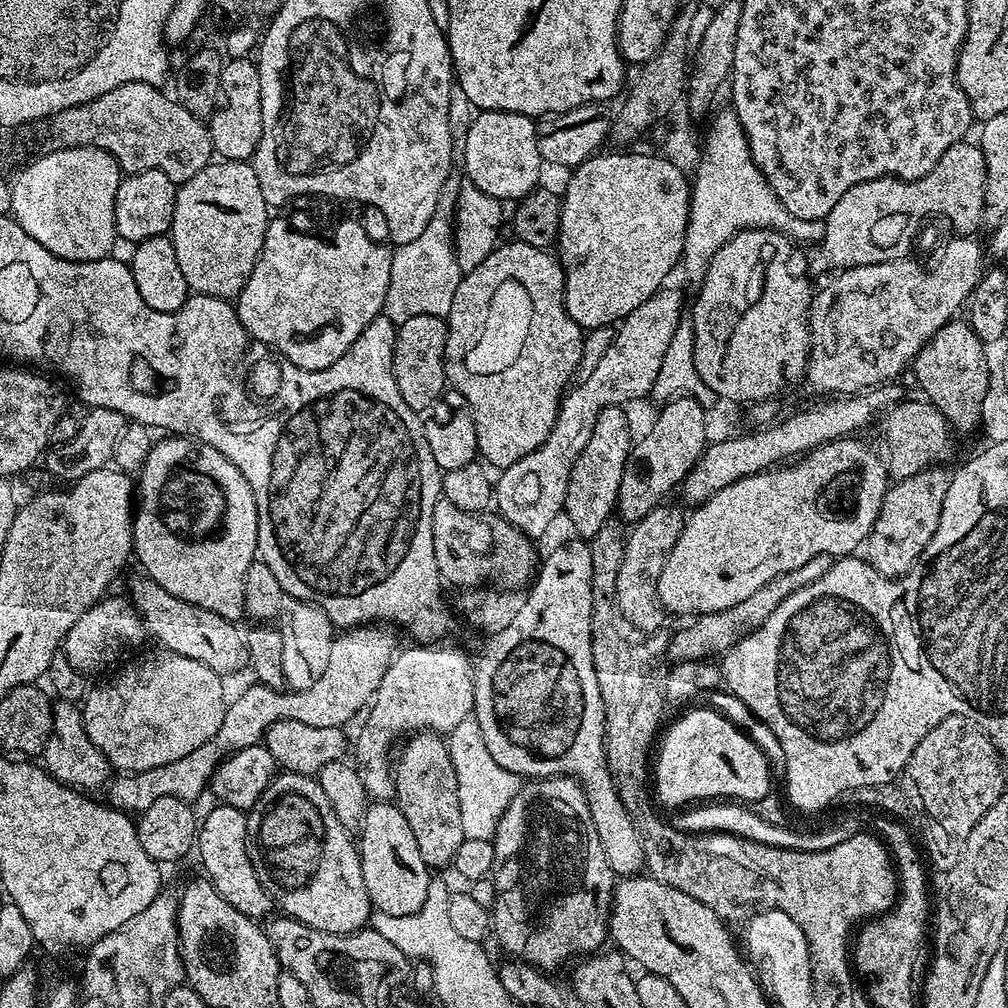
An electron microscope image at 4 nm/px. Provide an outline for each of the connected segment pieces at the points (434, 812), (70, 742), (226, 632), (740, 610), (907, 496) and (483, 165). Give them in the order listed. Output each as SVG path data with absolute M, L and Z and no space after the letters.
M427 731L409 735L403 744L400 757L395 757L394 760L395 803L402 810L402 814L406 814L406 822L410 822L410 830L414 830L414 839L418 841L418 851L429 869L444 868L447 864L449 867L455 861L458 848L462 846L465 838L462 830L462 810L458 810L458 778L454 774L454 762L450 762L448 741L443 735Z
M57 699L52 706L52 733L42 753L43 767L56 780L71 784L77 790L103 789L113 779L114 769L111 762L102 754L86 734L84 713L73 701Z
M139 578L132 584L130 599L136 610L144 619L147 635L157 640L161 649L182 654L186 658L194 658L194 662L202 662L202 666L210 666L221 678L228 678L231 672L240 672L249 667L248 637L240 624L214 614L214 610L202 610L202 606L194 606L190 602L182 602L182 598L174 598L162 586L153 580Z
M819 555L818 558L806 562L805 566L798 570L788 571L785 575L779 575L778 578L771 579L761 589L750 594L745 601L738 603L734 607L727 608L724 612L711 612L708 615L702 615L698 619L691 621L690 624L680 629L675 635L669 637L667 657L674 662L698 661L713 659L722 656L736 644L743 634L746 634L764 624L766 618L774 612L776 606L782 599L789 597L795 590L802 586L809 585L810 582L826 572L832 565L833 557Z
M931 468L910 478L897 481L883 496L882 508L875 519L871 534L864 543L867 563L883 576L897 579L917 563L921 554L937 532L938 519L941 518L942 505L951 477L940 468Z
M485 112L475 113L472 125L464 136L464 173L468 181L484 194L490 194L501 202L519 202L522 197L533 192L541 183L540 168L542 161L538 150L538 138L536 137L537 121L531 116L523 116L517 112Z

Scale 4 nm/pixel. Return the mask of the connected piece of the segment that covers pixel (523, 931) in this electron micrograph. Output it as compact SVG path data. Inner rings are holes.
M551 776L545 780L525 783L520 793L510 802L506 814L502 814L496 835L491 841L494 846L494 866L490 879L496 888L496 901L490 909L492 931L498 934L498 939L509 957L523 960L541 972L552 974L555 973L555 968L562 967L567 960L587 958L605 947L604 939L607 941L610 936L608 919L612 916L612 895L618 883L618 874L612 869L610 862L606 862L606 850L602 850L602 842L598 842L598 830L594 826L594 818L590 818L590 806L586 802L586 794L576 779L570 776Z

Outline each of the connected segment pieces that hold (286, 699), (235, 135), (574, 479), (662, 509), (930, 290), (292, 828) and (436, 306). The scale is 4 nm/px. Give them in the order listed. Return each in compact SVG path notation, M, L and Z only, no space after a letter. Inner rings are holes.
M361 626L359 628L350 628L341 631L339 635L337 635L334 646L330 650L330 659L326 665L326 671L322 673L322 678L318 678L318 682L314 682L314 686L310 686L304 692L271 688L265 684L255 682L249 683L249 688L242 689L233 700L231 697L231 699L227 701L222 726L218 730L218 734L214 734L214 738L210 738L210 742L198 746L198 750L190 750L190 754L186 754L186 758L178 758L174 762L166 762L166 766L154 766L150 770L117 775L115 779L107 785L107 803L117 808L119 812L139 814L150 810L150 805L152 805L153 802L158 802L158 798L162 798L163 796L166 798L178 798L179 800L196 802L196 799L198 799L203 792L207 793L209 791L212 776L216 773L216 767L223 762L226 757L232 755L233 752L261 743L264 739L264 735L267 734L276 722L293 720L294 722L303 722L305 726L344 728L345 725L347 725L347 720L354 719L360 711L361 715L361 713L371 705L378 686L382 682L386 670L392 665L392 661L398 651L395 634L397 635L397 633L388 626Z
M229 59L220 79L221 101L212 119L207 121L208 133L212 139L212 151L226 160L251 161L262 138L262 86L258 78L256 60Z
M618 407L607 408L602 410L602 414L598 414L594 430L590 433L590 442L586 442L582 454L578 454L578 462L574 462L574 470L570 470L563 515L568 516L577 537L596 536L598 530L602 530L617 511L622 474L634 445L632 428L628 425L628 416L624 412L627 411L623 407Z
M663 502L657 505L641 520L633 523L624 542L624 557L618 570L614 607L640 634L655 633L659 629L656 627L666 619L666 613L658 600L658 578L662 574L662 566L666 566L670 550L674 550L674 542L678 542L682 534L686 519L685 513L671 508L669 504Z
M953 235L952 240L948 240L945 244L940 244L932 252L932 257L920 265L913 258L905 258L903 260L891 260L890 262L878 262L870 266L854 266L846 268L835 273L836 276L824 289L817 291L812 297L812 309L808 311L808 333L812 336L812 345L808 351L808 367L806 369L806 381L808 380L808 388L820 398L855 396L856 393L866 392L868 389L876 388L881 384L891 384L904 371L909 371L910 365L915 361L916 356L930 342L930 338L934 338L934 334L938 334L938 330L942 330L942 326L946 326L957 315L956 312L965 307L969 303L972 291L976 289L980 282L981 276L986 271L986 263L984 264L984 252L980 249L980 244L976 238L972 236Z
M281 771L273 777L255 808L247 813L248 853L258 874L258 882L272 895L272 903L283 915L326 934L345 936L369 923L374 911L362 882L360 850L353 833L338 822L330 798L322 791L316 776Z
M457 175L448 177L429 225L413 242L399 244L393 249L390 286L382 314L396 327L415 315L430 314L446 318L450 312L454 293L463 276L461 267L458 266L455 244L455 214L460 181Z

